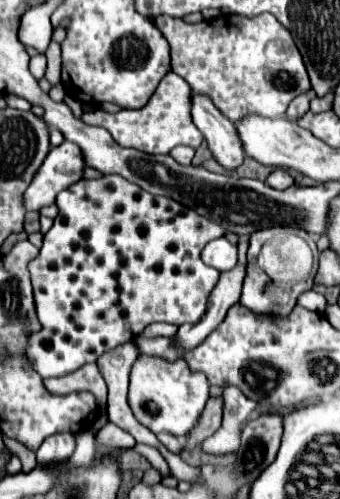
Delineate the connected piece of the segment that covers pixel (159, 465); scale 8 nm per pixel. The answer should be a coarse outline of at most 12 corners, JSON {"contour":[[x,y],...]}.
{"contour":[[137,443],[133,449],[144,456],[161,473],[171,476],[163,456],[146,444]]}

